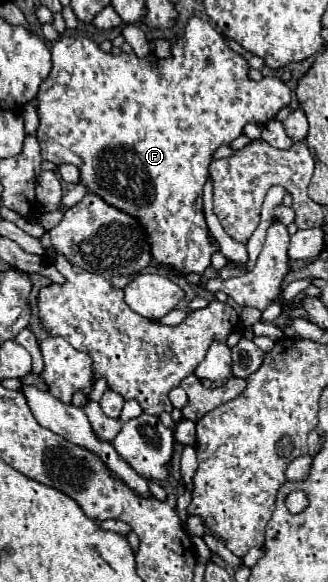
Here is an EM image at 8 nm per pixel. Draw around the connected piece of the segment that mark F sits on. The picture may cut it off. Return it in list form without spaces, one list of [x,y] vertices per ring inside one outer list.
[[[190,18],[184,36],[172,46],[172,54],[174,54],[174,58],[168,58],[168,60],[156,58],[154,54],[150,54],[146,58],[138,58],[134,52],[112,56],[108,52],[102,52],[98,48],[98,44],[86,36],[62,36],[52,46],[52,70],[50,70],[48,78],[44,78],[44,82],[40,84],[40,90],[36,96],[36,106],[38,106],[38,116],[40,116],[40,126],[36,130],[36,138],[42,148],[42,160],[50,160],[58,166],[62,162],[78,166],[80,180],[84,182],[84,186],[88,186],[90,192],[100,194],[100,198],[104,198],[108,204],[116,206],[118,210],[124,210],[124,212],[140,218],[140,224],[144,226],[144,230],[150,238],[148,242],[152,246],[152,258],[158,264],[160,262],[172,264],[182,272],[202,274],[210,266],[210,256],[218,250],[218,244],[212,242],[208,236],[208,226],[206,226],[206,220],[202,214],[202,186],[208,180],[208,166],[212,162],[212,154],[218,146],[230,144],[234,138],[238,138],[242,134],[242,128],[248,122],[264,124],[272,116],[276,116],[284,106],[290,104],[292,92],[290,92],[288,84],[284,84],[280,78],[274,78],[274,76],[264,76],[260,82],[250,80],[248,78],[248,70],[250,70],[248,62],[240,54],[236,54],[228,44],[224,44],[224,38],[208,22],[202,22],[200,18]]]

